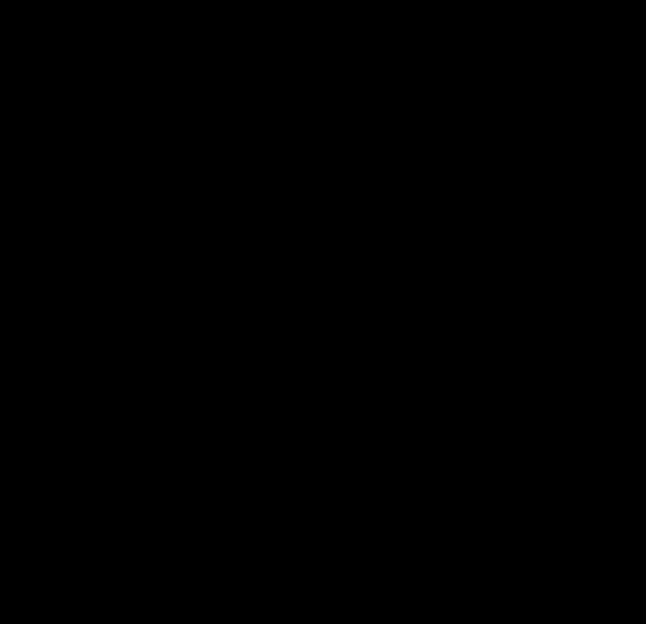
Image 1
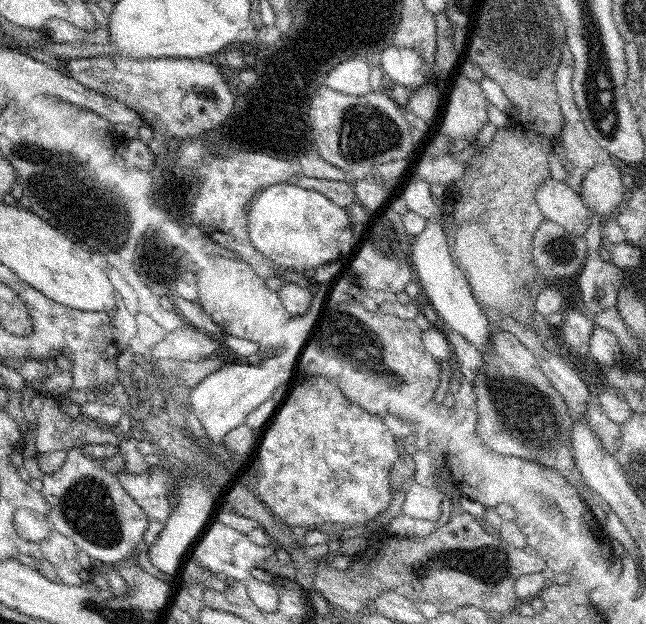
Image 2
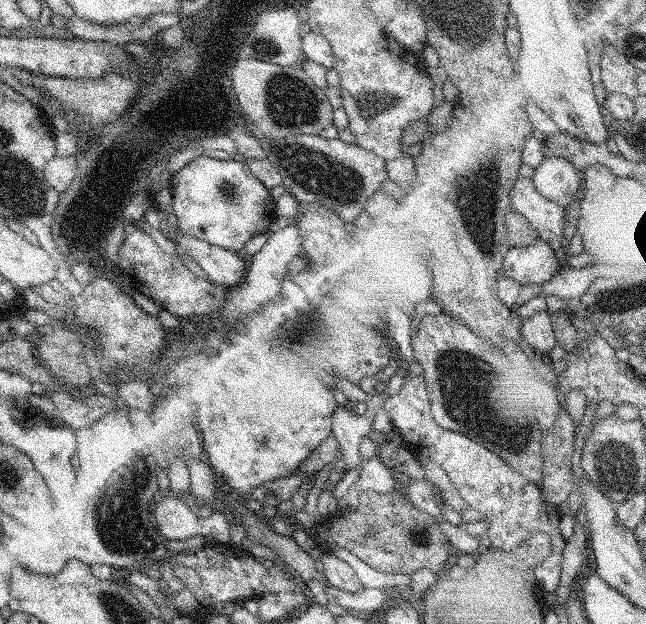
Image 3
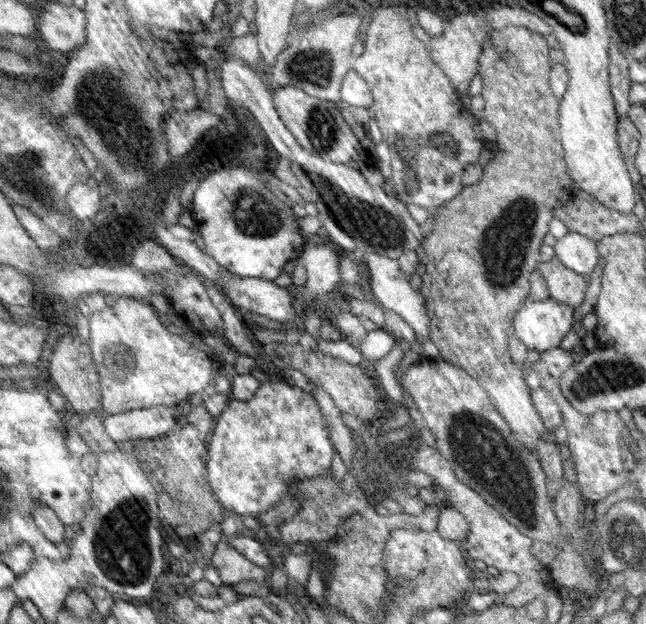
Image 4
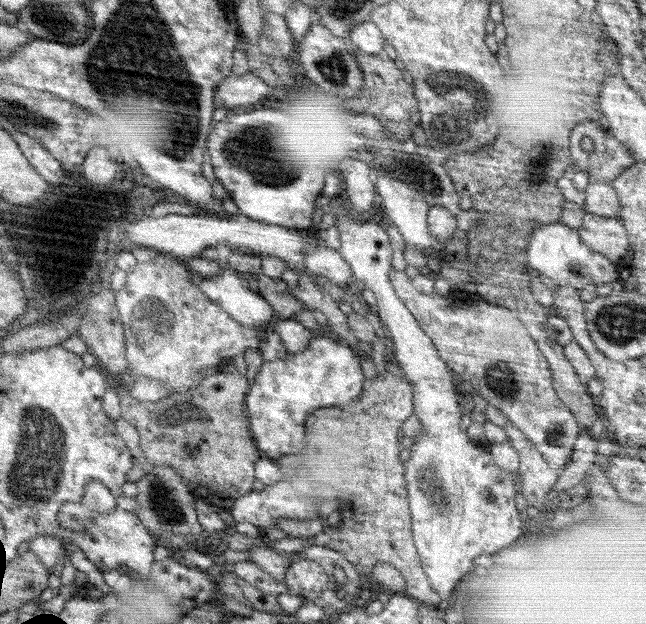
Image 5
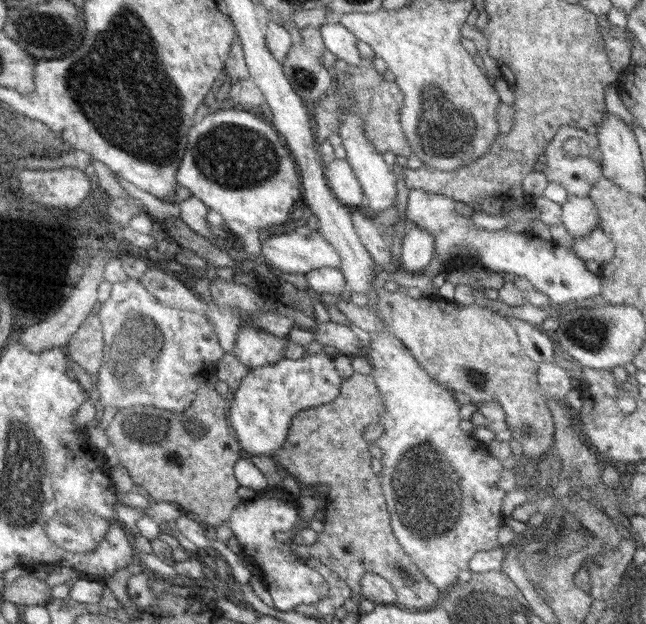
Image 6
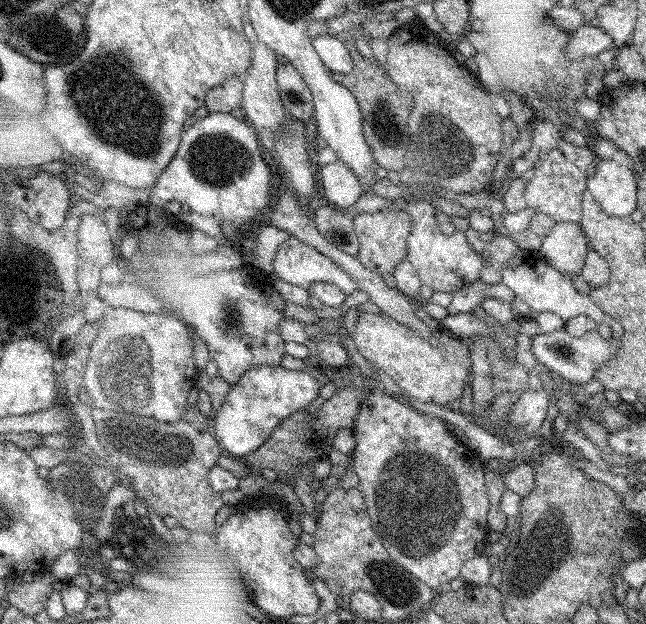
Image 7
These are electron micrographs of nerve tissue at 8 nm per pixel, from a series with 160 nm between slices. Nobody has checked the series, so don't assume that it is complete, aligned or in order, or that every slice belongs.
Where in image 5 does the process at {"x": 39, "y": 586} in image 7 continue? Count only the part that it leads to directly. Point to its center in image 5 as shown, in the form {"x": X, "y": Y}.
{"x": 23, "y": 581}

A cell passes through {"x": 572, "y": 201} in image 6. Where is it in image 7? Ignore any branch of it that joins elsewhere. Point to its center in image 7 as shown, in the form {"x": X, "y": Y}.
{"x": 565, "y": 248}

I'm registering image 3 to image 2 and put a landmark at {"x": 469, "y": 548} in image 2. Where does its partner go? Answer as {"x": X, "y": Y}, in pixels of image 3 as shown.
{"x": 410, "y": 517}

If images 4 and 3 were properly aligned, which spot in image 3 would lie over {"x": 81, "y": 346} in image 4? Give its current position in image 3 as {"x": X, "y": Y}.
{"x": 58, "y": 327}

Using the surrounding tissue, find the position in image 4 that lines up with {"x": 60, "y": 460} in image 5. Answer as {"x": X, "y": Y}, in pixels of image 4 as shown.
{"x": 20, "y": 501}

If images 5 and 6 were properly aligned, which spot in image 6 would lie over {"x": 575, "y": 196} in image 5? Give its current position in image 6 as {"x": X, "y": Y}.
{"x": 556, "y": 201}

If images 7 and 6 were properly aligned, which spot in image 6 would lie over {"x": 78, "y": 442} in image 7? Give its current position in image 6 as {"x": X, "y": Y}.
{"x": 93, "y": 436}

